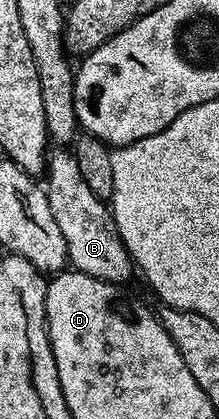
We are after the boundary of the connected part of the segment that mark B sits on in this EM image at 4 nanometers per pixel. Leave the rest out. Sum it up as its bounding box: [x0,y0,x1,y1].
[46,150,134,282]

